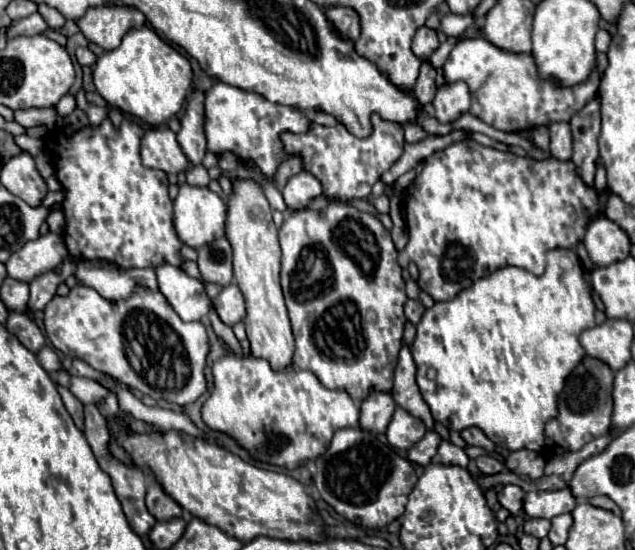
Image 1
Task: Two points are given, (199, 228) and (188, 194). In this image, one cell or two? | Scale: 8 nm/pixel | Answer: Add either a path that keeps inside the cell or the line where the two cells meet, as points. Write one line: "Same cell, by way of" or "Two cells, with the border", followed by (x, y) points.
Same cell, by way of (189, 211)

